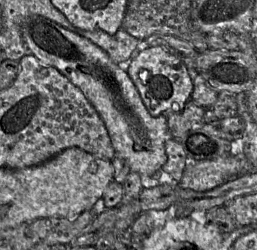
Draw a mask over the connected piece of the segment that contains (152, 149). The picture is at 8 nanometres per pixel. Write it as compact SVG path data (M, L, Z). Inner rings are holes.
M42 16L28 17L22 25L22 36L30 51L29 55L34 55L42 64L59 70L82 91L102 119L115 152L128 162L131 171L152 176L162 169L167 160L165 142L170 137L166 115L150 115L124 65L116 64L103 49L88 39Z

